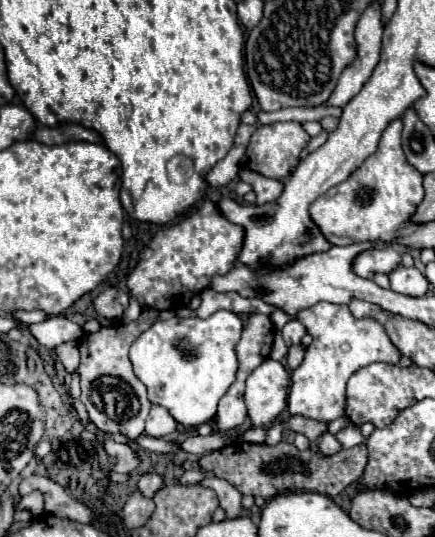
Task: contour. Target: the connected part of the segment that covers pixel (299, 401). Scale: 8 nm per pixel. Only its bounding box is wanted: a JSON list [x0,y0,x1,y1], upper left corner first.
[288,302,400,422]

